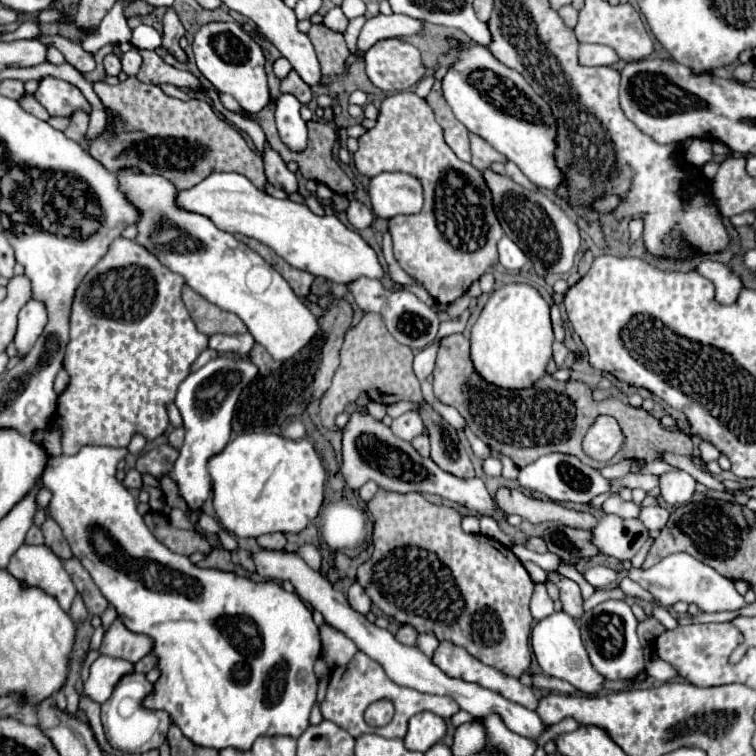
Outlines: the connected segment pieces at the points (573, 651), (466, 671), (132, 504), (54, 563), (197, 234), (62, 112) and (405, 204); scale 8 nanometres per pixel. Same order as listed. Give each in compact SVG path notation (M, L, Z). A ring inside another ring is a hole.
M555 612L555 614L543 618L541 622L537 622L533 626L533 632L531 632L531 642L533 642L535 658L537 658L541 670L547 676L567 680L577 690L581 690L583 694L597 694L601 690L603 676L599 676L599 672L595 672L595 668L591 666L591 662L587 658L587 652L585 652L585 648L581 644L579 626L575 624L575 620L569 614Z
M445 640L445 642L439 642L439 646L437 646L437 650L435 650L431 662L433 662L437 668L441 668L447 676L451 676L451 678L461 678L461 680L465 680L465 682L479 684L481 688L493 690L493 692L501 694L503 698L507 698L507 700L511 700L511 702L517 702L517 704L521 704L521 706L525 706L525 708L529 708L529 710L535 710L535 708L537 708L539 698L531 692L529 686L523 686L517 678L511 678L511 676L507 676L507 674L503 674L503 672L499 672L499 670L495 670L495 668L491 668L491 666L485 666L483 662L479 662L475 656L471 656L471 654L469 654L465 648L461 648L461 646L455 646L455 644L447 642L447 640Z
M83 446L77 454L73 456L57 456L51 458L45 472L43 472L43 486L53 494L51 502L49 502L49 516L61 526L63 536L67 538L75 558L81 560L81 564L89 570L93 582L97 584L97 588L101 590L101 594L115 606L119 618L123 620L123 624L127 628L131 628L133 632L139 634L147 634L155 640L155 648L153 654L159 656L159 670L161 670L161 678L155 682L155 692L151 696L147 696L147 700L143 704L147 704L147 708L163 708L165 712L169 712L171 722L179 724L179 728L183 730L183 734L189 740L195 740L195 744L203 744L207 748L239 748L239 750L247 750L251 748L251 744L259 738L259 736L293 736L299 738L307 724L309 724L309 714L311 708L315 704L317 698L317 676L313 672L313 664L321 654L321 642L319 642L319 628L315 626L313 618L311 618L311 610L303 604L303 600L299 600L297 594L293 592L285 592L281 588L281 584L275 582L255 582L243 576L237 576L233 572L221 572L221 570L211 570L211 568L199 568L195 564L191 564L191 560L187 556L175 554L171 552L167 546L159 544L159 540L155 540L155 536L151 534L151 530L143 524L141 514L137 512L137 502L133 498L133 494L115 478L117 472L117 464L121 458L127 456L127 448L105 448L105 446Z
M23 544L11 558L7 570L21 582L29 586L39 586L53 598L57 598L59 606L67 612L73 598L77 596L77 588L63 568L59 556L55 556L45 544L27 546Z
M127 168L117 176L129 200L143 208L143 220L137 224L137 242L157 256L157 260L171 272L181 274L185 284L205 300L221 310L237 314L255 342L275 360L289 360L299 348L303 348L303 344L307 344L307 340L311 340L311 336L315 336L317 318L295 296L287 280L257 252L237 242L233 234L215 228L205 216L179 212L173 204L177 188L169 180L163 176L145 176L133 168Z
M45 76L41 80L35 98L47 108L51 116L71 116L77 108L87 112L91 110L89 102L85 100L85 96L75 84L69 84L53 76Z
M383 172L369 182L371 208L381 218L415 214L423 208L423 188L419 180L401 172Z

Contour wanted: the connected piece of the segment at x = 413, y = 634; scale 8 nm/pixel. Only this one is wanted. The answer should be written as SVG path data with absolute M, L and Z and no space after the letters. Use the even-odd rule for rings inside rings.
M403 624L399 630L399 642L413 646L415 640L417 640L417 630L411 624Z

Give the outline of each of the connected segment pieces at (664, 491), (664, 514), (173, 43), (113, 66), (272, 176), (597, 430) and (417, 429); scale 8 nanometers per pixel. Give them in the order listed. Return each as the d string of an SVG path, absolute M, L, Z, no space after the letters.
M669 470L659 476L661 496L669 506L689 502L695 492L695 486L697 482L687 472L681 472L681 470Z
M641 506L639 520L645 524L645 528L649 532L657 532L657 530L663 528L663 524L667 524L669 510L663 508L663 506L657 506L657 508L645 508L645 506Z
M169 8L163 18L163 48L177 60L187 64L187 54L183 48L179 48L179 38L185 36L185 30L177 18L177 14Z
M111 52L111 54L107 54L107 56L103 58L103 66L105 66L105 72L107 72L107 74L117 76L117 74L121 72L121 58Z
M265 142L265 150L263 150L261 158L263 158L267 182L271 182L273 186L277 186L277 188L281 188L285 192L297 192L297 178L295 178L295 174L289 172L289 168L283 162L283 158L279 156L279 152L273 150L267 142Z
M599 416L583 440L585 454L595 460L611 460L621 446L623 436L619 432L619 424L615 424L611 416Z
M405 412L403 416L395 418L393 424L391 424L391 430L397 438L405 440L405 442L411 442L413 438L421 436L423 434L423 422L419 420L419 414L417 412Z

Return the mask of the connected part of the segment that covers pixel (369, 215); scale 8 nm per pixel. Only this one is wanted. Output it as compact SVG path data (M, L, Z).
M351 200L351 202L349 202L349 208L347 208L347 220L349 220L357 230L361 230L361 228L371 226L371 222L373 222L373 212L371 212L365 204L361 204L359 200Z

